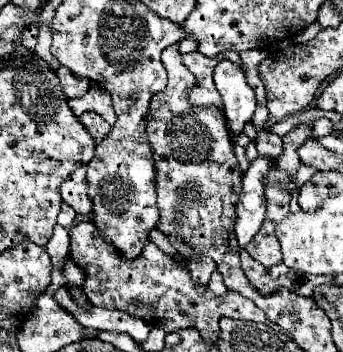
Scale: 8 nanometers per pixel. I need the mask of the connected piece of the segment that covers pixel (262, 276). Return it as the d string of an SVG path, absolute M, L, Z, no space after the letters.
M246 249L240 251L240 259L242 259L242 269L244 269L246 277L260 293L272 293L278 287L296 291L296 271L288 269L284 263L274 265L274 267L264 267L258 261L254 261L246 253Z

